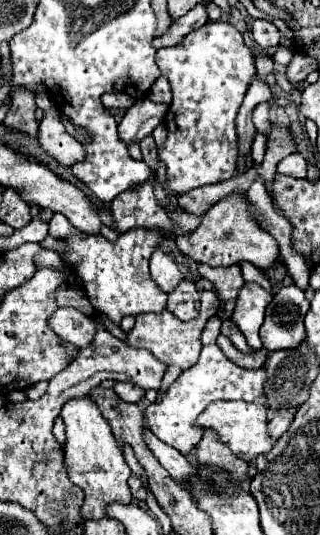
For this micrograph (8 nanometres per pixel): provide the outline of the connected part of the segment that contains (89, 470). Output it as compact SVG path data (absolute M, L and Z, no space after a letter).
M89 397L67 401L61 411L61 419L67 429L65 469L73 485L77 485L85 493L85 501L81 505L81 517L83 519L103 519L111 503L117 501L121 505L129 505L131 493L127 487L127 479L131 475L131 469L125 463L123 451L117 445L109 429L109 423L103 419L95 401Z

